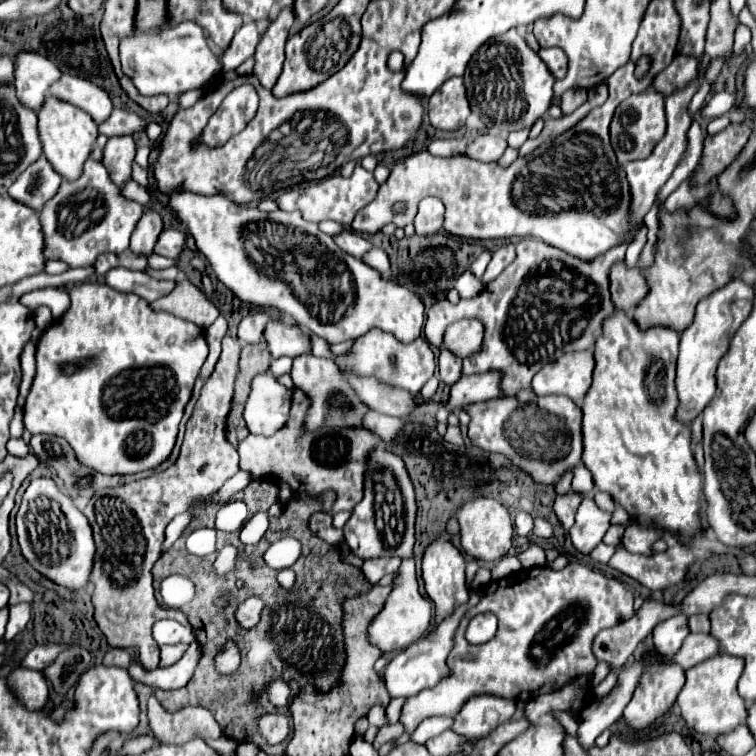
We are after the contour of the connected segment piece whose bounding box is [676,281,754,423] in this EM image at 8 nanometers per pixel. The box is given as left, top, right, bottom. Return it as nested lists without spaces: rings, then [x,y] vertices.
[[[732,281],[726,287],[718,289],[710,297],[702,299],[696,305],[696,315],[690,327],[686,327],[680,335],[680,355],[676,363],[676,391],[678,391],[678,409],[676,419],[680,423],[692,423],[712,401],[716,393],[714,371],[718,359],[726,353],[728,343],[742,321],[748,317],[750,307],[738,307],[738,301],[754,301],[754,287],[744,285],[742,281]]]

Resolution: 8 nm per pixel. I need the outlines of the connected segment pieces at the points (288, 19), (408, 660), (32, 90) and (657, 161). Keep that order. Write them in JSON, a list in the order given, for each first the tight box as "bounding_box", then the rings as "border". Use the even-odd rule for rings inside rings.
[{"bounding_box":[254,7,294,89],"border":[[[284,7],[278,11],[274,19],[270,19],[270,25],[260,37],[260,43],[254,53],[254,75],[262,83],[264,89],[272,89],[284,63],[284,45],[288,39],[288,31],[294,23],[294,11],[292,7]]]},{"bounding_box":[384,591,480,699],"border":[[[472,591],[468,605],[458,607],[458,609],[454,611],[454,615],[448,617],[432,635],[428,635],[428,637],[424,637],[424,639],[412,643],[408,649],[404,649],[402,653],[398,653],[398,655],[388,663],[388,667],[386,667],[386,671],[384,671],[384,683],[386,683],[386,689],[388,689],[390,697],[404,697],[404,699],[414,697],[414,695],[418,695],[422,689],[434,687],[434,685],[448,673],[446,657],[448,657],[450,649],[452,649],[454,631],[456,631],[456,627],[458,627],[458,623],[460,623],[460,619],[462,619],[462,615],[466,613],[466,609],[472,607],[472,605],[476,605],[478,599],[480,599],[478,593]]]},{"bounding_box":[14,51,60,109],"border":[[[20,51],[14,61],[14,87],[18,99],[30,107],[38,109],[44,103],[48,87],[60,79],[60,69],[40,53]]]},{"bounding_box":[624,79,698,223],"border":[[[698,79],[694,83],[690,83],[686,89],[676,91],[670,97],[666,97],[666,121],[668,121],[668,129],[666,129],[664,137],[654,147],[654,151],[650,153],[650,157],[640,159],[640,161],[630,161],[630,163],[624,165],[626,179],[630,183],[630,219],[634,219],[634,223],[638,223],[638,217],[642,219],[648,213],[648,209],[652,207],[652,203],[656,199],[656,193],[668,181],[668,177],[674,171],[680,155],[684,153],[686,131],[688,131],[690,121],[692,121],[692,117],[690,117],[690,113],[688,113],[686,107],[688,107],[692,95],[696,93],[696,89],[698,89]]]}]

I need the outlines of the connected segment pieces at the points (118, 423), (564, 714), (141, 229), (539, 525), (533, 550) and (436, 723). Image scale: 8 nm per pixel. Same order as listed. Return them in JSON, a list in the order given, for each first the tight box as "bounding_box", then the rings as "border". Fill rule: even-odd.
[{"bounding_box":[24,283,208,475],"border":[[[76,283],[70,299],[70,309],[54,319],[38,341],[36,377],[24,405],[26,431],[64,437],[86,467],[104,475],[128,475],[158,467],[172,453],[178,423],[208,355],[204,331],[170,313],[152,311],[142,297],[120,293],[106,283]],[[64,365],[74,365],[76,371],[66,375]]]},{"bounding_box":[554,711,578,737],"border":[[[556,711],[554,716],[562,723],[568,734],[578,737],[578,723],[568,711]]]},{"bounding_box":[130,211,164,253],"border":[[[144,211],[142,219],[138,219],[138,227],[130,239],[130,249],[134,253],[150,253],[164,229],[162,217],[156,211]]]},{"bounding_box":[534,519,553,539],"border":[[[534,519],[534,535],[548,539],[553,535],[552,525],[544,519]]]},{"bounding_box":[518,545,546,569],"border":[[[530,545],[526,551],[518,553],[518,559],[522,563],[524,569],[530,569],[530,567],[538,567],[538,565],[546,565],[546,555],[544,555],[544,549],[540,549],[538,545]]]},{"bounding_box":[411,717,452,743],"border":[[[428,717],[418,725],[418,729],[411,735],[411,740],[414,743],[426,743],[434,735],[440,735],[442,731],[446,731],[450,727],[452,727],[450,717]]]}]

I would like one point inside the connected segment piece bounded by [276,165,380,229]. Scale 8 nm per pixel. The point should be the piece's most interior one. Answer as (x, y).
(336, 198)

